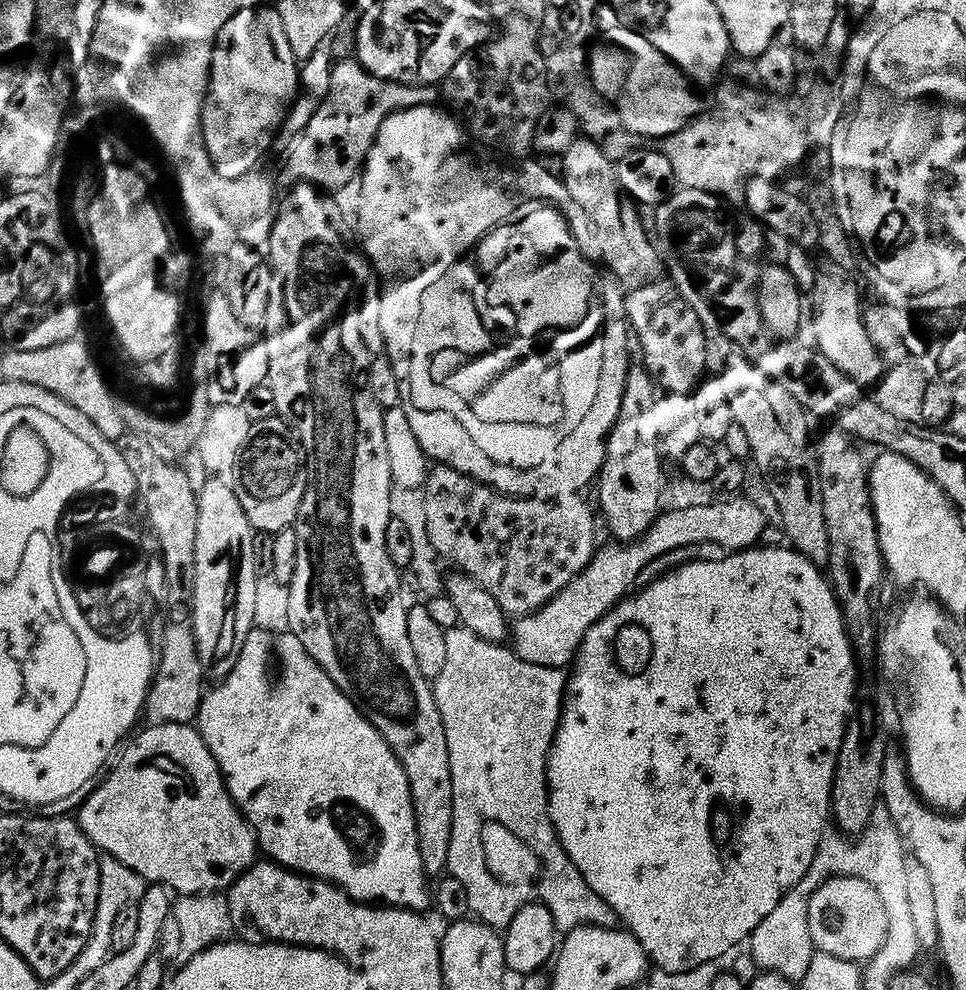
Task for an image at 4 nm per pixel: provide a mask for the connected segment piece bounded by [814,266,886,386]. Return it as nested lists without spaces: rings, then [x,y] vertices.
[[[828,266],[816,277],[816,339],[814,344],[818,351],[825,355],[838,370],[842,370],[855,384],[875,385],[886,371],[883,357],[875,344],[867,339],[864,313],[856,305],[856,296],[847,284],[846,276],[839,269]]]

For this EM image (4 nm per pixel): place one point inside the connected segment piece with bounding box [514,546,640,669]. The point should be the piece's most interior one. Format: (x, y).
(551, 637)

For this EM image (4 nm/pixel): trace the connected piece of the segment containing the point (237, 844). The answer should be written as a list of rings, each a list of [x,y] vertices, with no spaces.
[[[183,724],[148,726],[136,741],[133,739],[123,749],[124,757],[115,761],[116,769],[99,781],[100,789],[80,808],[78,823],[101,853],[125,864],[149,885],[162,884],[181,897],[223,893],[252,867],[258,856],[258,841],[252,825],[245,821],[244,813],[232,801],[227,783],[195,784],[192,781],[196,768],[190,757],[180,753],[184,748],[183,732],[186,732]]]

